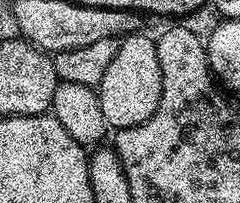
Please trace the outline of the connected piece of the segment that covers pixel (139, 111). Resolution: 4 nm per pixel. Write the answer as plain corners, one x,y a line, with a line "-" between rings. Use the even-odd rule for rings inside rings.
132,34
119,40
117,55
113,57
112,64
105,70
105,78
101,78
99,83
97,91
101,98
101,114
105,114
108,129
118,130
141,126
141,122
153,118
153,114
157,110
157,102
161,102
161,82
163,79
161,78
161,65
157,63
155,41
150,35
148,37
143,35

